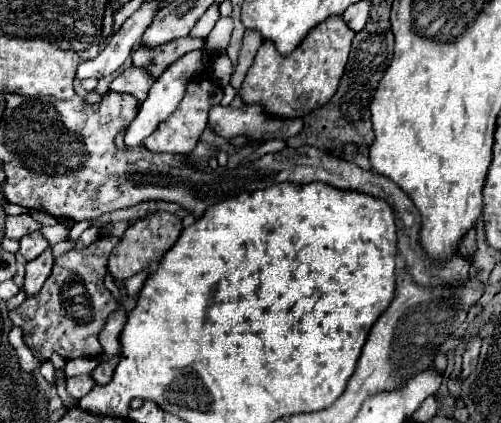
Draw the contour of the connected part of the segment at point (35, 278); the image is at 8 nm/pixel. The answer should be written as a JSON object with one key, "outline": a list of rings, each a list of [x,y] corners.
{"outline":[[[46,248],[36,260],[26,264],[26,276],[24,276],[24,290],[28,296],[38,294],[42,284],[46,282],[46,278],[52,272],[52,264],[54,264],[54,256],[52,256],[52,248]]]}

